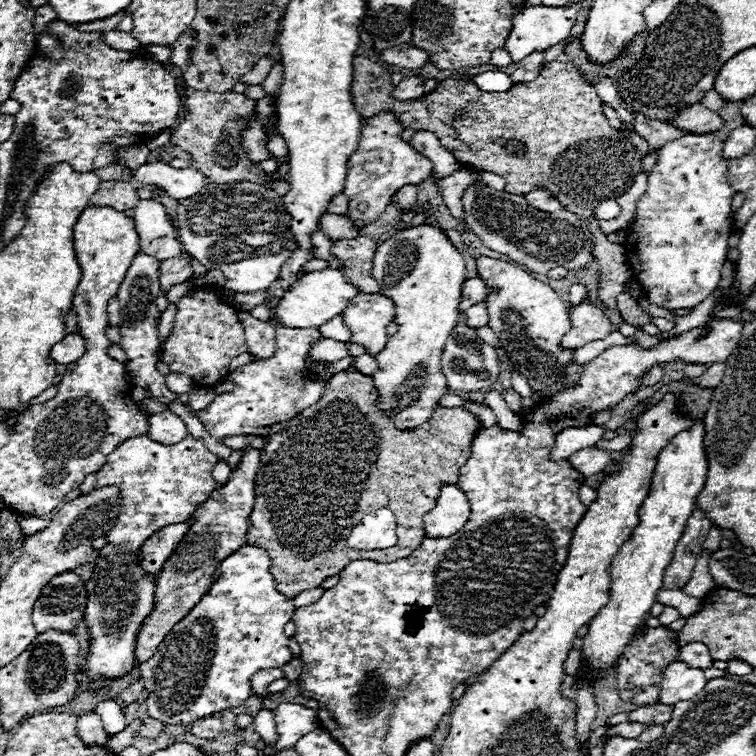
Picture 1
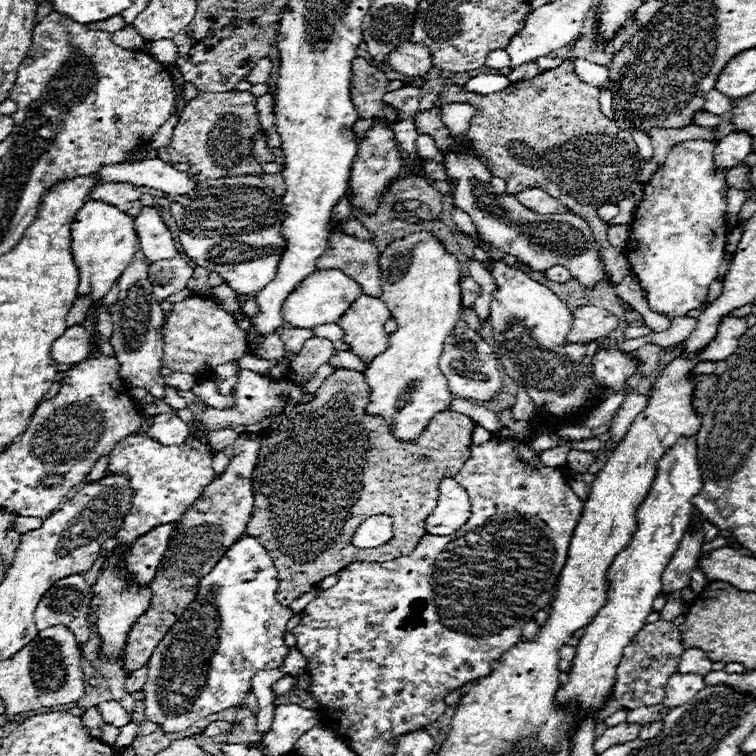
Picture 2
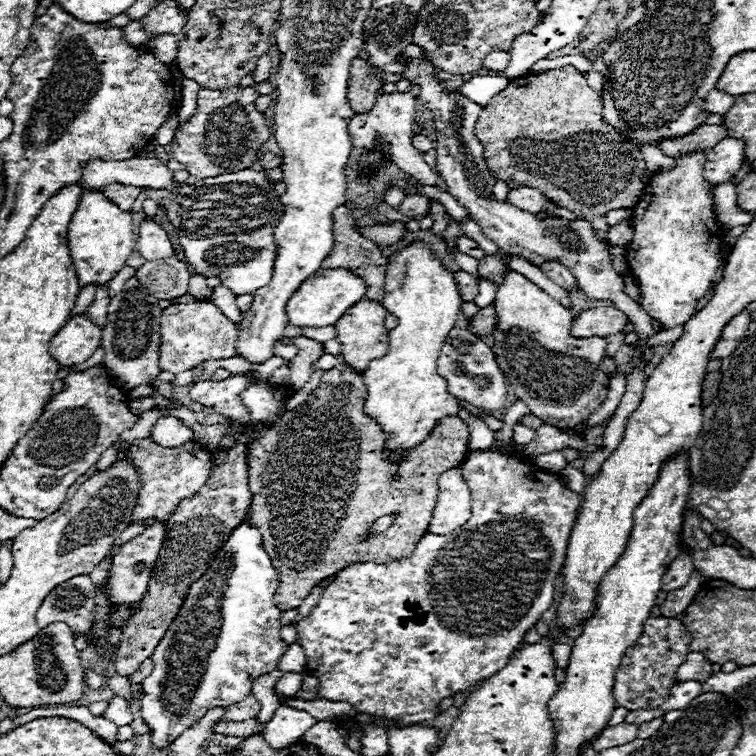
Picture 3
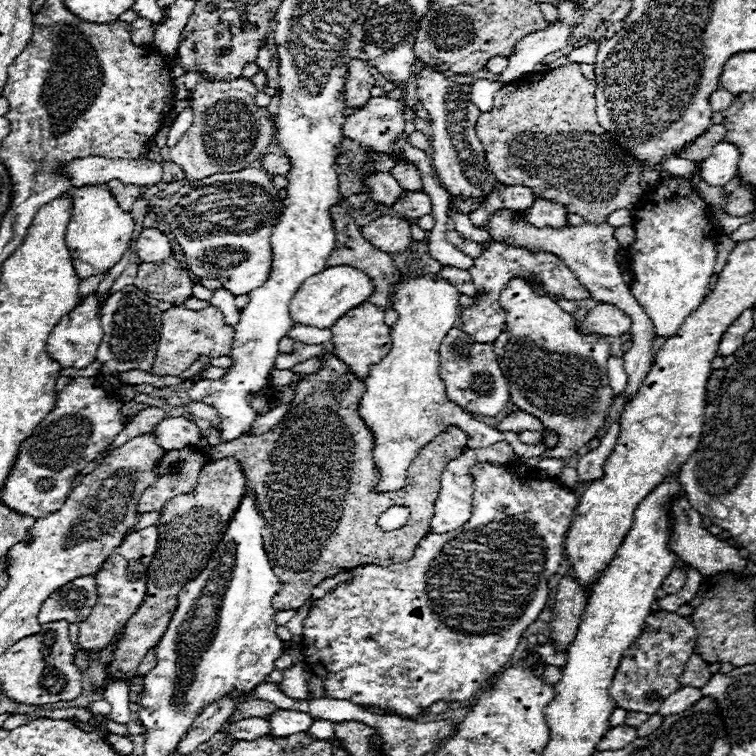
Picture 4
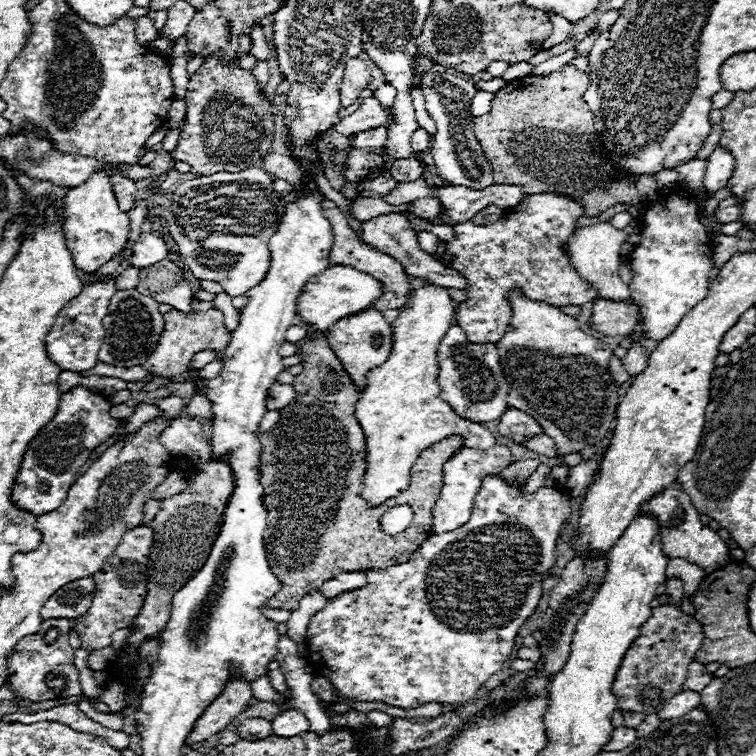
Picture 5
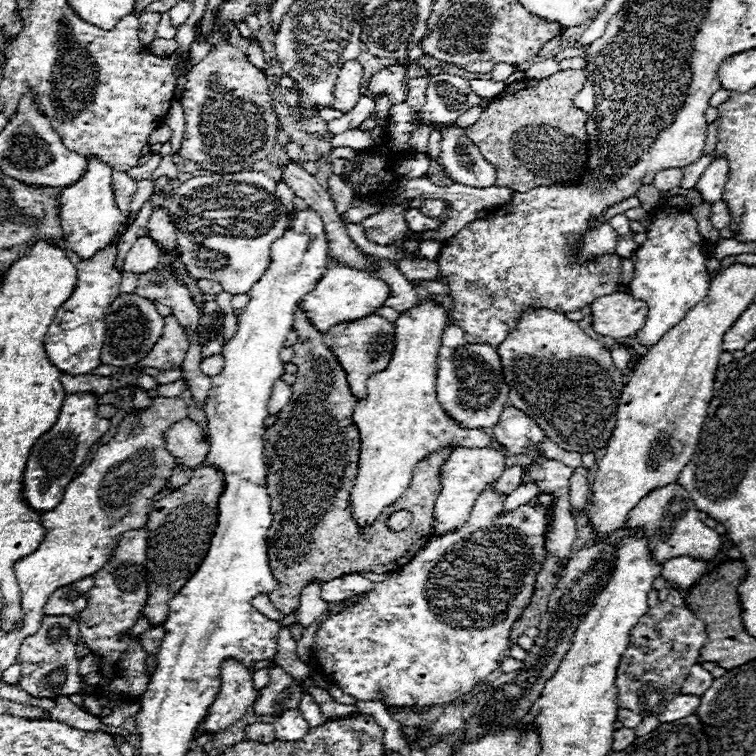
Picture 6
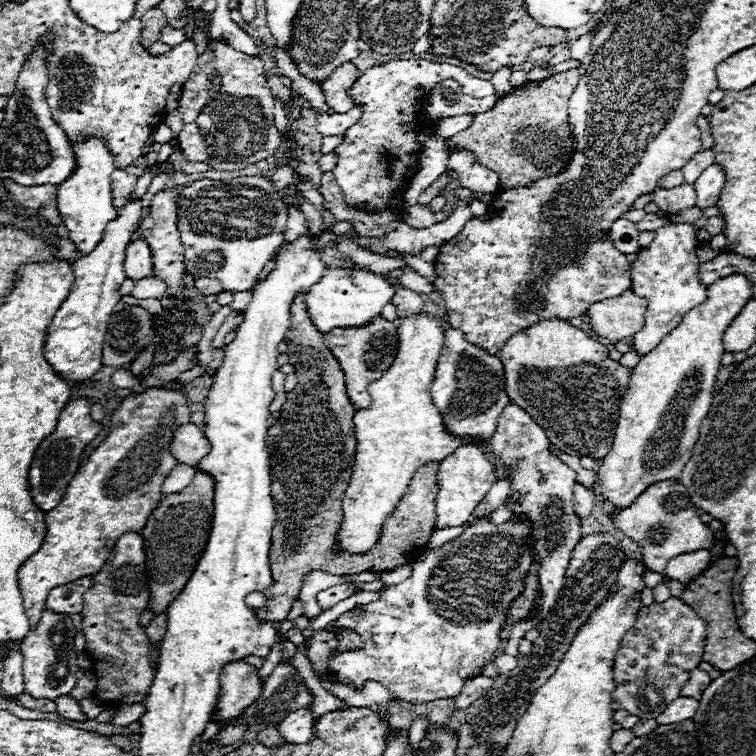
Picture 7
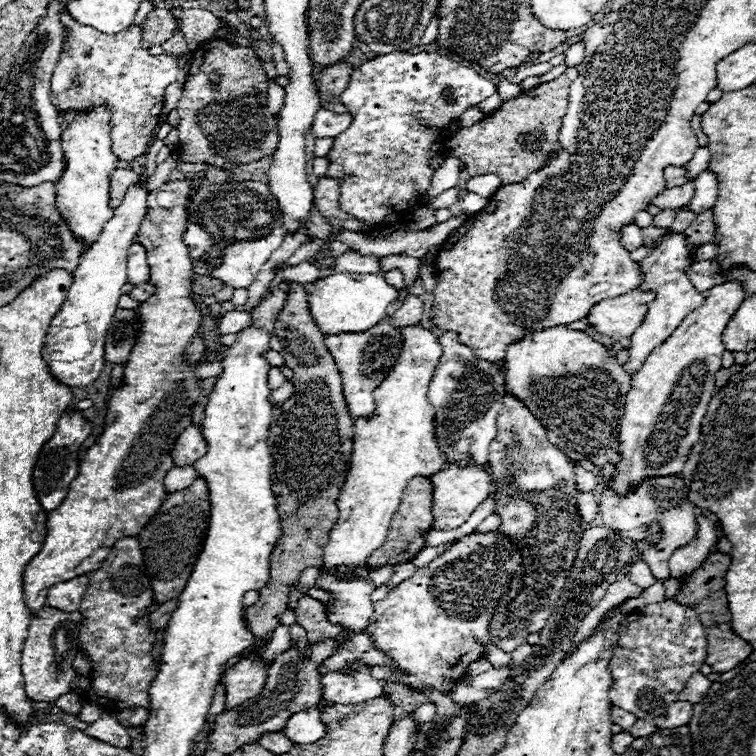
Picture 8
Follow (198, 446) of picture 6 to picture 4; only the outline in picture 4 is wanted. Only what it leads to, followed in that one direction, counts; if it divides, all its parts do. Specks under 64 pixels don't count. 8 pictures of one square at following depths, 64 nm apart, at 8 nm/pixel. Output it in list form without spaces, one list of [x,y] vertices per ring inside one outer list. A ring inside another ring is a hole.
[[[178,416],[178,418],[164,418],[162,422],[158,422],[154,434],[158,446],[162,446],[164,450],[172,450],[172,448],[196,446],[200,428],[192,420]]]

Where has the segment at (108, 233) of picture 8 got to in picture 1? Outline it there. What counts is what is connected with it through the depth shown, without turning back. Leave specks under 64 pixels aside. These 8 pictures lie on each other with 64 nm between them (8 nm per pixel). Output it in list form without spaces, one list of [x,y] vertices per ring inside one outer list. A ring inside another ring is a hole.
[[[68,334],[64,336],[64,340],[60,340],[58,344],[54,344],[50,348],[50,358],[56,364],[72,364],[76,362],[76,358],[80,358],[86,350],[84,338],[78,334]]]

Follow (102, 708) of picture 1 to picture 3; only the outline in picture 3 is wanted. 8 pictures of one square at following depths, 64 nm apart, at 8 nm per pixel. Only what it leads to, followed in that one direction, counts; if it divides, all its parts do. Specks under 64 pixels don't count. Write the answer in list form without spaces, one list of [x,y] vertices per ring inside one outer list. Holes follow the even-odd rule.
[[[116,696],[116,698],[112,698],[112,700],[108,702],[108,708],[106,708],[106,712],[104,712],[102,716],[104,716],[106,720],[114,722],[116,726],[126,726],[126,724],[132,722],[132,712],[130,712],[126,700],[120,698],[120,696]]]

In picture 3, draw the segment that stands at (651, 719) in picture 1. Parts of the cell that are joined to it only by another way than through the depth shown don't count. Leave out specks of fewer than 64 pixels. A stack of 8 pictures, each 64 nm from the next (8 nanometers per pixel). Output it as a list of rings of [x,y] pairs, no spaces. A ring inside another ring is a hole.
[[[640,708],[640,710],[630,710],[628,716],[626,716],[626,722],[640,726],[640,724],[650,722],[650,720],[654,720],[654,718],[660,718],[660,716],[664,716],[664,710],[662,710],[662,708],[650,708],[650,710]]]

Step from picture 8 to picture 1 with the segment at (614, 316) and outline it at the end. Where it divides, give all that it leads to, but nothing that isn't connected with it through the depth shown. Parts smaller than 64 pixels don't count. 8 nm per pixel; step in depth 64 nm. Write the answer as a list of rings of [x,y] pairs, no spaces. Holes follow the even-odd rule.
[[[580,304],[570,310],[572,326],[568,334],[562,338],[562,348],[578,350],[594,340],[604,340],[612,332],[610,318],[592,304]]]

